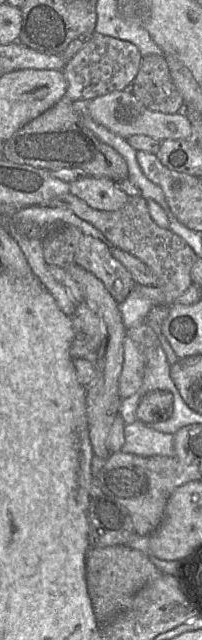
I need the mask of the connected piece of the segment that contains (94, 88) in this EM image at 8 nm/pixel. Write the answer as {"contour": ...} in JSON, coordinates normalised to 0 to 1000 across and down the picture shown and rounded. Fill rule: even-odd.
{"contour":[[[465,52],[426,69],[317,103],[312,114],[332,127],[317,152],[351,158],[455,156],[564,142],[634,139],[673,120],[703,86],[683,75],[614,63]]]}

